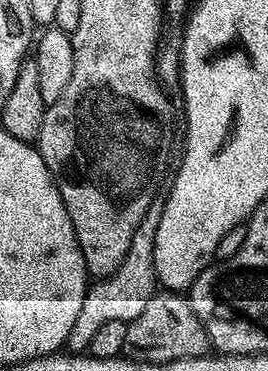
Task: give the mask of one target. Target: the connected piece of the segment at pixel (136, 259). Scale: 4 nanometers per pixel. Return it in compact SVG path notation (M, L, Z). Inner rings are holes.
M154 199L144 213L144 221L136 225L136 233L132 233L132 245L128 245L128 253L124 253L124 261L110 275L91 282L86 289L84 305L80 305L80 313L72 325L72 333L68 333L65 350L70 353L89 352L92 336L100 330L100 325L108 321L124 321L129 323L143 312L144 307L156 292L156 276L154 274L154 250L156 249L156 225L160 225L160 213L163 200Z

